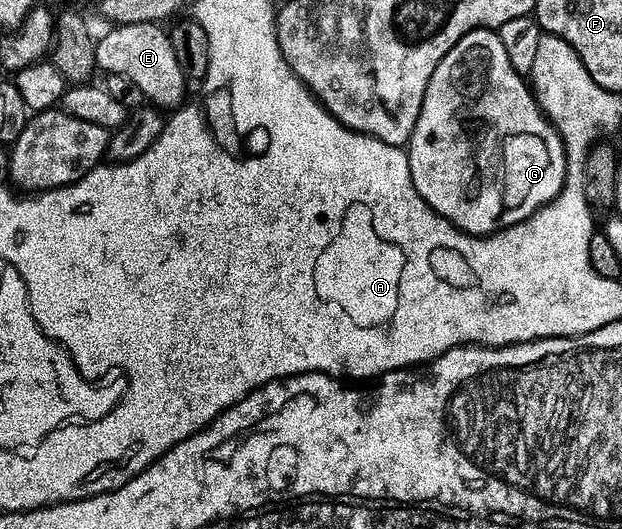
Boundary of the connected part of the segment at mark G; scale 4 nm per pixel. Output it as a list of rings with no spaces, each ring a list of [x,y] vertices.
[[[474,30],[468,36],[464,36],[464,40],[460,40],[460,44],[456,44],[456,48],[452,48],[452,52],[444,56],[440,68],[436,68],[436,76],[432,76],[432,84],[428,84],[428,92],[424,96],[422,115],[408,143],[408,157],[412,168],[412,184],[416,192],[420,192],[422,199],[441,218],[447,218],[457,230],[470,234],[474,238],[485,238],[488,234],[497,234],[502,227],[519,226],[521,222],[528,221],[533,214],[540,212],[547,204],[555,202],[566,186],[568,169],[566,144],[547,118],[546,113],[542,111],[542,107],[539,106],[531,83],[523,75],[518,74],[516,68],[512,68],[512,60],[508,60],[508,51],[505,50],[498,33],[492,30]]]

